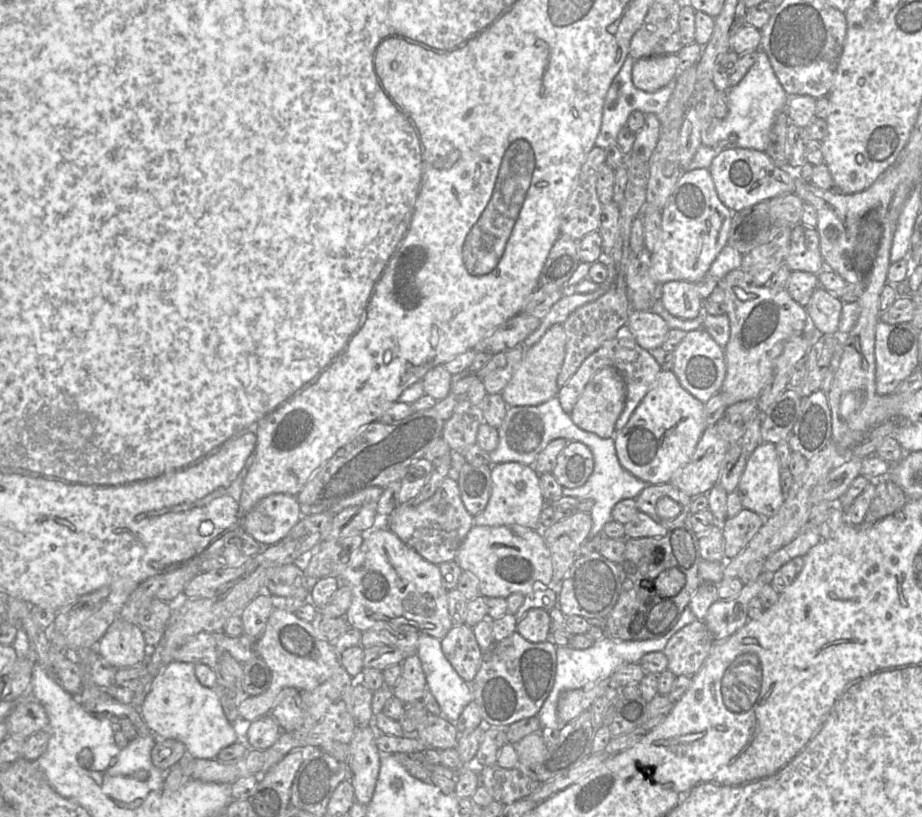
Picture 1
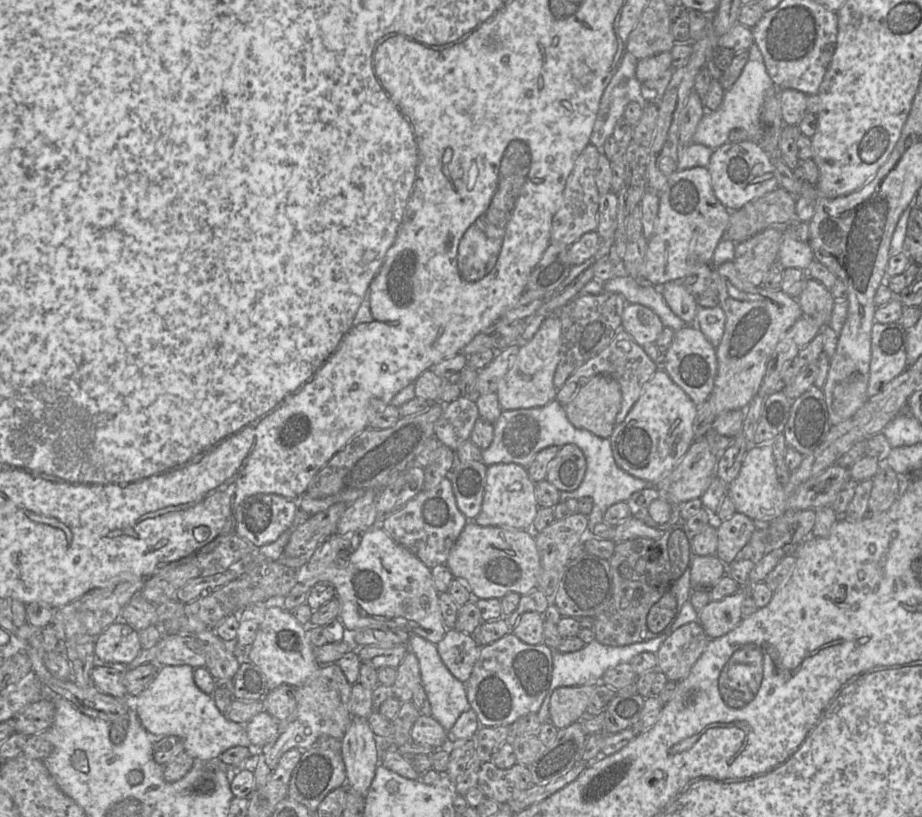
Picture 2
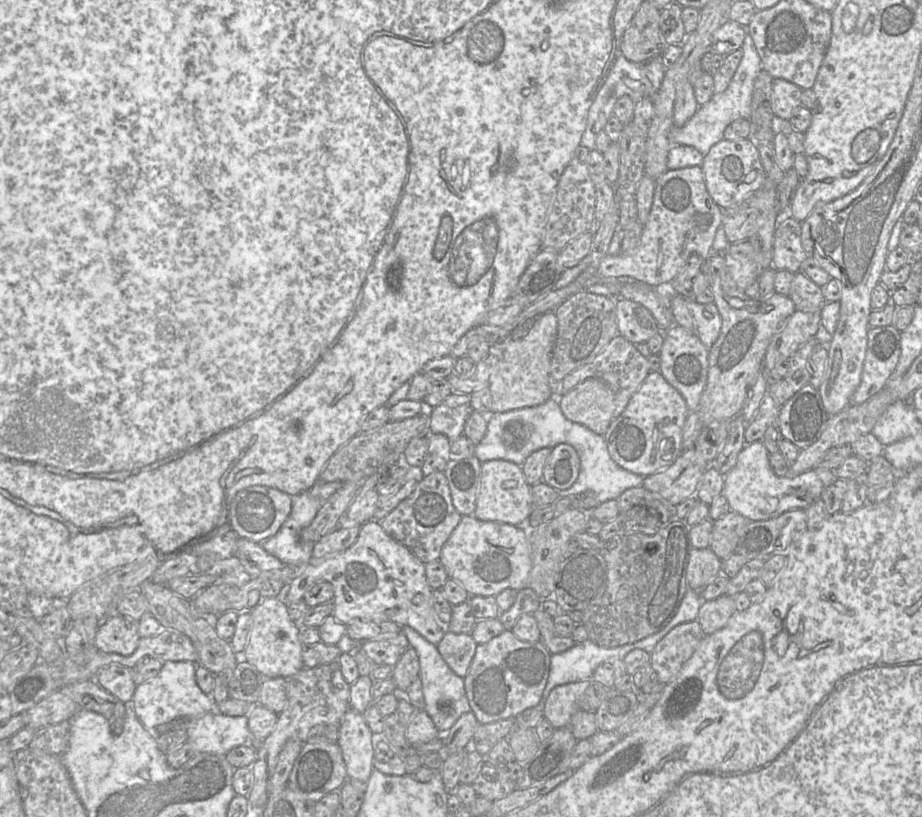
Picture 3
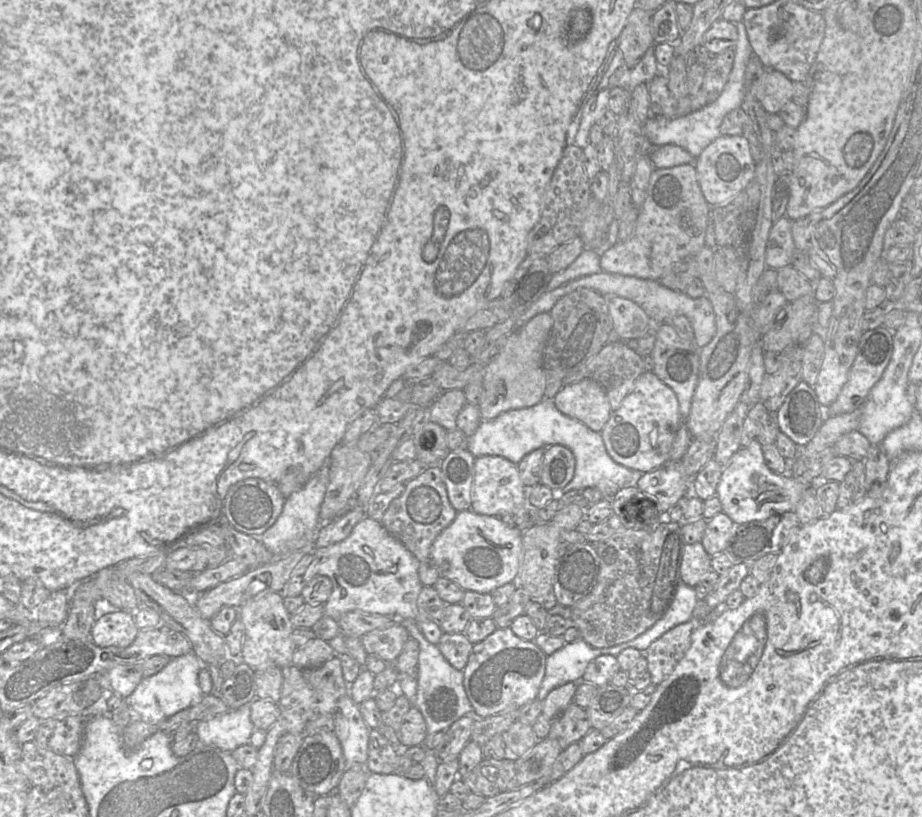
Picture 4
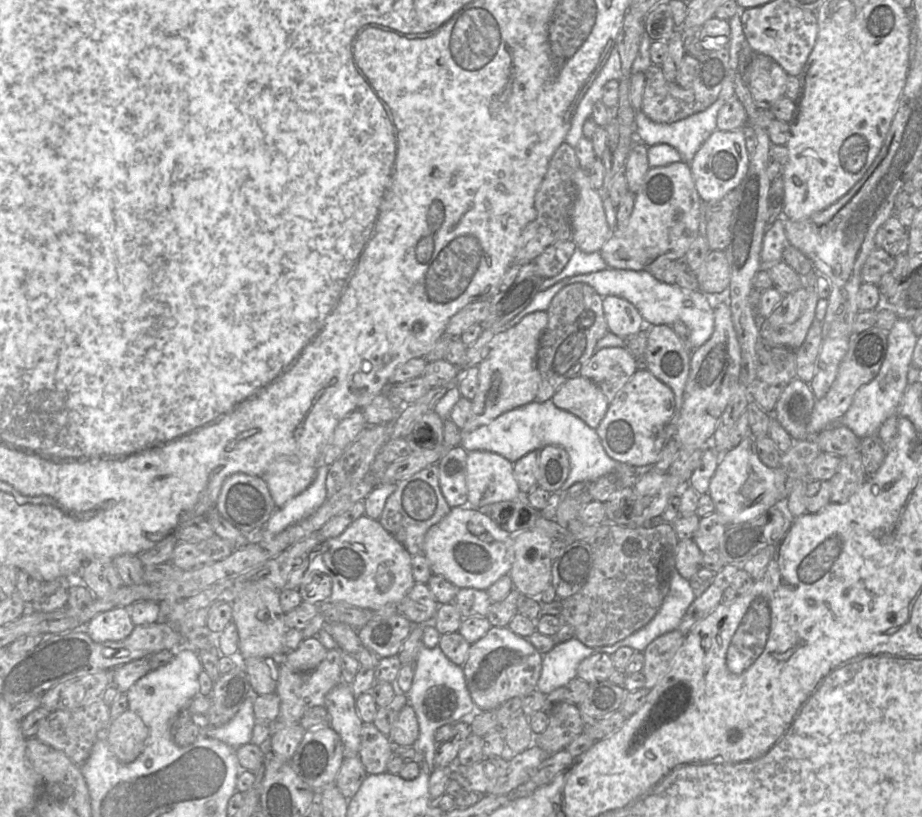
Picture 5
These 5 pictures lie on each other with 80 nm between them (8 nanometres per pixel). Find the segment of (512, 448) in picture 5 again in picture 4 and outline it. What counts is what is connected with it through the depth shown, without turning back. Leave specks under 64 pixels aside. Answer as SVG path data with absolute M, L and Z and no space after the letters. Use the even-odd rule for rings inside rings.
M544 398L534 406L508 410L492 420L482 421L476 432L468 438L467 450L472 453L474 457L497 455L518 464L522 458L530 452L539 448L547 448L548 446L558 444L563 445L572 451L576 463L572 480L565 487L558 490L552 490L553 498L557 501L570 490L584 490L588 487L598 489L603 494L604 499L611 499L620 489L627 486L636 486L637 475L642 474L641 472L632 471L629 468L616 463L608 454L600 432L593 431L581 421L561 413L557 409L553 399L550 398Z

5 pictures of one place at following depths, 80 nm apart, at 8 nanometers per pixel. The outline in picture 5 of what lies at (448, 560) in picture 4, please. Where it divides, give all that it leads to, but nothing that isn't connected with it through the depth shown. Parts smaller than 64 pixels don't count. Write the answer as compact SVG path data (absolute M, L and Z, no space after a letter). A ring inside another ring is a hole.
M469 505L453 507L448 515L428 530L424 555L433 574L442 575L459 589L486 590L501 576L508 575L513 536L476 508Z

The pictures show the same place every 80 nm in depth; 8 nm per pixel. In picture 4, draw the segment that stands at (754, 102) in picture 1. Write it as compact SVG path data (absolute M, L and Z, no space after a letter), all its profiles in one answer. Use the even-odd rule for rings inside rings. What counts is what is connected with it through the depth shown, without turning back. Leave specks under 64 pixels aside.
M743 20L734 23L737 27L738 39L734 47L735 58L727 83L718 98L709 105L694 111L684 117L677 119L667 119L663 117L649 116L642 125L643 133L652 147L662 145L677 145L688 151L693 157L697 158L702 151L715 139L721 136L720 125L724 117L734 109L742 106L745 97L745 70L749 58L753 54L746 27Z

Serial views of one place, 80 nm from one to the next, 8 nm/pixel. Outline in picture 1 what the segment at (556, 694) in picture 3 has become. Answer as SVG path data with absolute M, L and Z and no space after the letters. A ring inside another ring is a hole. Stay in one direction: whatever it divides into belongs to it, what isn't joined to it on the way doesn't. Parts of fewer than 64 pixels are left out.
M602 679L581 689L567 690L561 694L557 704L557 715L562 724L569 723L590 709L593 701L608 686L614 686L610 679Z

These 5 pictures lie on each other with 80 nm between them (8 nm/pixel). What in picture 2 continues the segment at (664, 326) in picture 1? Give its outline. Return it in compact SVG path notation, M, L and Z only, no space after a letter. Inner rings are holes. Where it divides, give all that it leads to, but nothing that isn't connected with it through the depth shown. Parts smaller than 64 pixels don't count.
M637 303L625 305L621 326L641 346L654 343L664 329L661 319L652 309Z

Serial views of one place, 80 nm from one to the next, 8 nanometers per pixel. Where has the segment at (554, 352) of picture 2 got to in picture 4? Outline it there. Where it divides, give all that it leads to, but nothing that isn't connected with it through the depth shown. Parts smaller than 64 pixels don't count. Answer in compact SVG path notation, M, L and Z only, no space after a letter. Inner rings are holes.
M544 312L534 316L521 329L508 334L500 353L484 367L483 400L478 407L482 421L492 420L508 410L534 406L544 399L546 379L543 370L543 352L552 325L551 314Z

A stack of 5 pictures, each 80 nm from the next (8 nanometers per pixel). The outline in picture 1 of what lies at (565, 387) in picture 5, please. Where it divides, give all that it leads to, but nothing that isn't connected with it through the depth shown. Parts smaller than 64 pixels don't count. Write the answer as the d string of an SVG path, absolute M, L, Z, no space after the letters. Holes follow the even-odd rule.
M612 366L599 370L586 385L576 402L570 417L581 429L592 432L601 438L613 438L615 424L622 413L626 400L626 387L619 371Z

